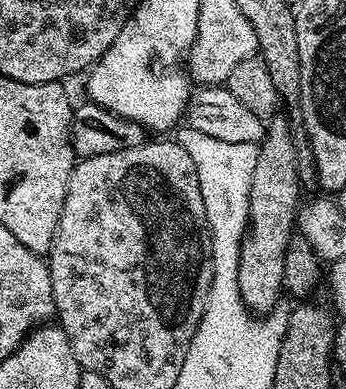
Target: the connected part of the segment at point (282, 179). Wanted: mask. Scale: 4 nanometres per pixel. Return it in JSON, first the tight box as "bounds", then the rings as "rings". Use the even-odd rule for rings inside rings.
{"bounds":[239,114,303,314],"rings":[[[278,114],[266,123],[265,137],[261,139],[255,158],[255,175],[251,178],[251,202],[249,203],[249,231],[241,244],[239,258],[239,294],[245,307],[254,314],[270,312],[282,299],[285,283],[283,282],[283,254],[287,242],[295,235],[297,209],[302,203],[303,185],[295,162],[295,138],[293,128],[284,115]]]}

